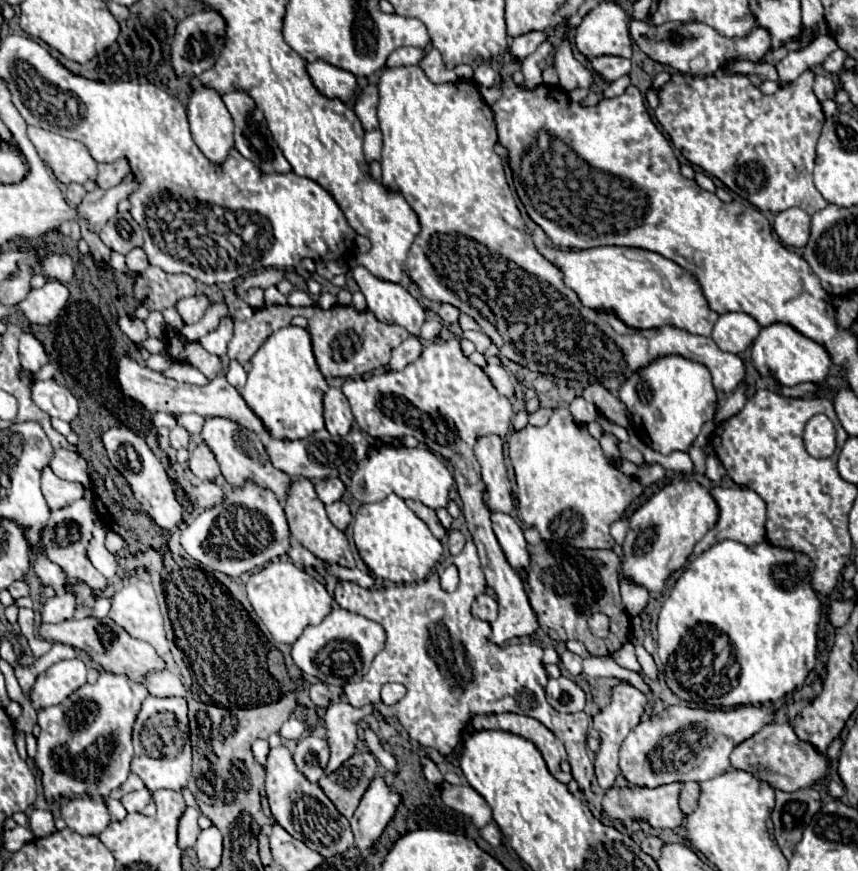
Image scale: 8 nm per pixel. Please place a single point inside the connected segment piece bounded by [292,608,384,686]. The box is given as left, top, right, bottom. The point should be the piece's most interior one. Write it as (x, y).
(367, 637)

